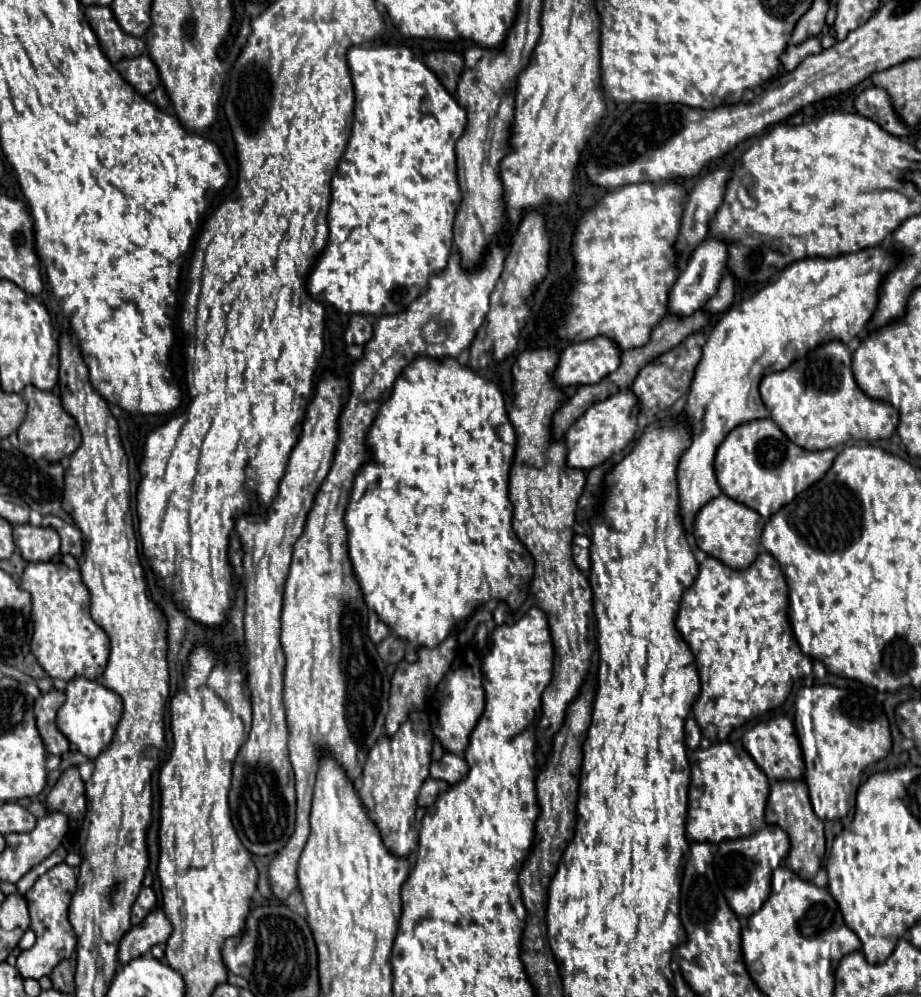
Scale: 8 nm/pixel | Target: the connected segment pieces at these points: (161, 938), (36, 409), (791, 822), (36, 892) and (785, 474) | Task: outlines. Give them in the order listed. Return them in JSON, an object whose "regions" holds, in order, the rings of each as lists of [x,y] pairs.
{"regions":[[[[155,907],[153,913],[149,913],[149,917],[145,917],[145,921],[141,921],[141,925],[131,927],[125,933],[125,937],[121,939],[119,963],[129,963],[131,959],[141,957],[147,951],[151,951],[153,945],[165,943],[169,939],[171,931],[173,931],[171,921],[163,913],[163,909]]],[[[33,385],[25,387],[23,399],[27,401],[27,417],[23,425],[19,427],[19,449],[27,457],[33,457],[35,461],[47,459],[47,461],[61,461],[63,457],[71,455],[81,445],[81,433],[77,429],[75,419],[63,409],[61,399],[49,391],[41,391]]],[[[775,781],[768,797],[765,821],[771,825],[779,825],[791,839],[791,851],[785,859],[785,865],[801,879],[813,881],[825,855],[825,835],[823,821],[813,813],[807,785],[803,781]]],[[[59,863],[53,869],[49,869],[45,875],[41,875],[37,883],[25,893],[29,915],[31,915],[31,931],[37,935],[37,941],[31,949],[23,951],[17,957],[17,969],[23,977],[41,979],[43,975],[51,975],[51,971],[59,961],[71,957],[77,941],[73,935],[73,927],[67,921],[67,909],[75,889],[77,889],[75,871],[69,865]]],[[[757,419],[735,427],[717,449],[715,475],[723,493],[737,503],[755,509],[763,519],[769,519],[777,509],[793,501],[797,493],[817,483],[833,465],[835,449],[807,451],[797,447],[781,433],[771,419]]]]}

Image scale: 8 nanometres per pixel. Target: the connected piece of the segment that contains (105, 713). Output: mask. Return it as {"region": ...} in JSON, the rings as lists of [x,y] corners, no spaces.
{"region":[[[85,677],[71,679],[67,683],[65,695],[67,695],[67,699],[61,705],[61,709],[57,711],[57,727],[71,743],[77,745],[77,749],[83,755],[87,755],[89,759],[95,759],[103,749],[109,747],[109,743],[113,739],[113,733],[115,733],[117,723],[123,713],[121,697],[117,697],[117,693],[113,693],[111,689],[105,689],[103,683],[85,679]]]}

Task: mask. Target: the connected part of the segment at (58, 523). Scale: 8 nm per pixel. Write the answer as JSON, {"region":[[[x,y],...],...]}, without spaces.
{"region":[[[45,515],[41,527],[53,527],[59,533],[59,537],[61,537],[61,553],[69,553],[75,559],[81,557],[81,553],[83,553],[83,539],[81,539],[79,527],[75,527],[71,523],[65,523],[63,519],[59,519],[55,515]]]}

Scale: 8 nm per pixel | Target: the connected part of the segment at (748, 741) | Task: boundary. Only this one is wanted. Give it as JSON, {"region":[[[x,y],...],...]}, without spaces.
{"region":[[[775,717],[767,723],[757,723],[743,735],[743,747],[769,779],[803,779],[805,763],[793,721],[789,717]]]}

